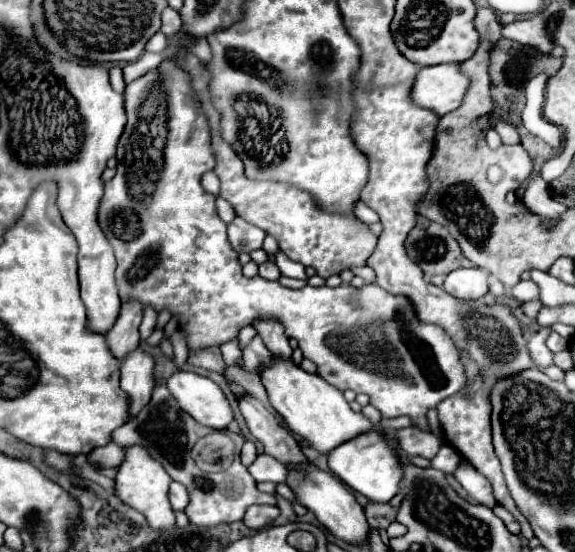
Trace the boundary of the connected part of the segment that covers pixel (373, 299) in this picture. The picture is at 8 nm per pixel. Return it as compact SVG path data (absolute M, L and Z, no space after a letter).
M164 61L158 67L158 71L150 71L146 75L142 75L140 79L132 81L130 85L126 85L126 115L128 115L128 123L126 123L126 129L124 129L124 133L120 137L118 153L116 153L116 159L118 159L116 175L114 175L114 179L110 179L110 181L104 183L104 197L102 197L100 207L98 207L98 225L106 233L106 239L110 241L110 245L114 249L114 255L116 255L116 261L118 261L118 267L116 267L116 285L118 285L120 299L122 301L138 301L142 307L154 307L158 313L164 311L164 309L168 309L174 317L178 317L178 329L184 333L186 345L188 345L190 351L200 351L200 349L208 349L208 347L220 347L224 343L228 343L228 341L234 341L234 339L238 339L240 329L252 325L256 319L276 319L276 321L282 321L282 325L286 327L286 337L298 341L298 347L302 349L304 357L310 359L310 361L314 361L318 365L318 375L322 379L326 379L330 385L334 385L340 391L352 389L354 393L366 393L372 399L372 405L382 413L382 417L408 415L412 419L414 427L430 431L428 423L422 423L422 420L426 419L428 409L436 407L440 401L444 401L446 397L454 395L464 385L462 363L460 363L458 351L456 351L454 343L450 341L450 337L440 327L436 327L436 325L422 325L416 319L414 309L412 309L412 305L408 303L406 297L390 295L388 291L384 291L378 285L364 285L362 289L344 287L344 285L340 285L336 289L330 289L326 285L324 287L310 287L310 285L306 285L306 287L294 291L294 289L282 287L278 281L266 281L262 277L252 277L252 279L244 277L242 275L242 267L238 263L238 255L234 253L234 249L228 243L226 223L222 223L220 217L218 217L218 213L216 213L216 207L214 207L216 197L210 195L210 193L206 193L202 189L202 185L200 185L202 173L206 173L206 171L210 171L214 167L214 153L212 153L212 147L210 147L210 131L208 131L206 115L204 115L204 111L200 107L198 97L190 89L190 81L188 81L186 73L182 73L182 69L178 69L172 61Z

